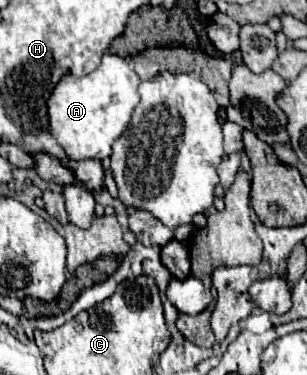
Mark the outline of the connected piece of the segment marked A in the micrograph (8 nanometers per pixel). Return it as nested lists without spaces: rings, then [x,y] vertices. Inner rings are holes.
[[[106,53],[100,67],[84,77],[64,75],[46,101],[50,135],[62,145],[72,161],[102,161],[110,157],[112,143],[128,127],[138,105],[138,85],[140,77],[134,73],[134,67],[112,53]]]

